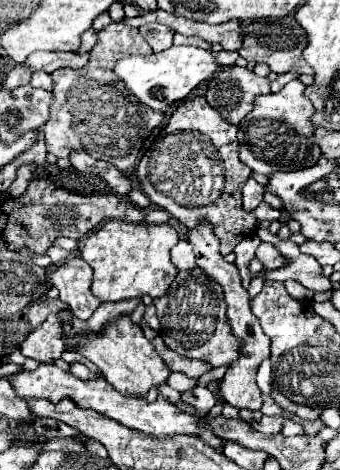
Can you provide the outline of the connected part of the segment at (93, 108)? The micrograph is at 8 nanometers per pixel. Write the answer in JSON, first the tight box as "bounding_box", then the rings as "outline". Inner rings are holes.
{"bounding_box":[44,22,166,170],"outline":[[[112,22],[98,32],[98,42],[90,50],[90,62],[84,68],[62,68],[52,72],[54,102],[50,106],[50,120],[44,126],[48,152],[56,158],[68,158],[70,150],[88,152],[92,158],[106,160],[118,170],[128,170],[138,160],[142,142],[150,130],[160,126],[166,116],[140,104],[116,78],[112,68],[116,60],[124,56],[150,52],[152,48],[140,36],[138,28]]]}

